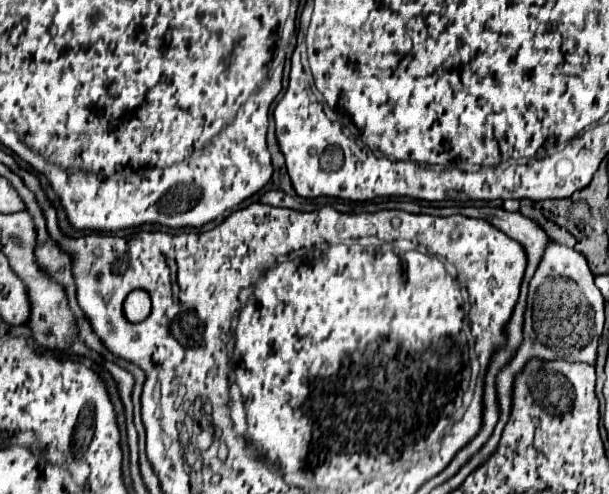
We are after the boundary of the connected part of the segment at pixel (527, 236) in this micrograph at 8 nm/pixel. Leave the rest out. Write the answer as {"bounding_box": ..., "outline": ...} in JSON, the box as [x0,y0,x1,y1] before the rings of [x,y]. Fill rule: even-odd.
{"bounding_box":[334,200,550,302],"outline":[[[386,200],[385,202],[375,203],[375,202],[364,202],[364,204],[358,204],[358,202],[348,202],[337,201],[334,208],[339,212],[353,213],[353,212],[367,212],[374,213],[379,210],[404,210],[413,214],[427,214],[432,216],[446,217],[454,214],[464,214],[464,216],[470,216],[470,218],[482,218],[486,222],[490,222],[494,228],[498,228],[500,232],[504,232],[506,236],[510,236],[512,240],[516,240],[518,244],[522,244],[524,252],[526,252],[526,270],[524,270],[524,278],[522,278],[522,286],[520,286],[520,296],[518,296],[518,302],[520,300],[526,300],[526,292],[528,292],[528,282],[530,278],[534,276],[536,272],[536,266],[540,264],[540,254],[544,252],[544,242],[548,242],[550,238],[544,234],[544,230],[540,230],[540,226],[536,228],[536,222],[532,222],[530,218],[524,218],[520,212],[506,212],[502,208],[490,208],[490,206],[484,206],[484,208],[474,208],[474,206],[464,206],[464,207],[435,207],[428,204],[422,204],[422,202],[396,202],[396,200]]]}

